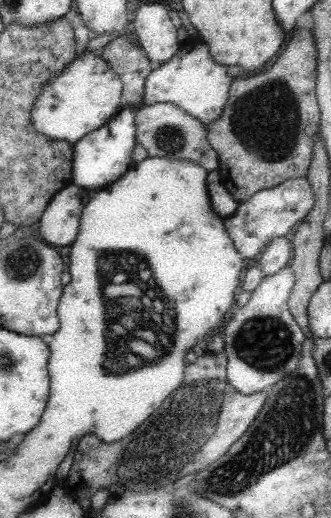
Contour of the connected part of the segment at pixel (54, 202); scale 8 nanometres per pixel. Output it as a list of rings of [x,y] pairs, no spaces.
[[[76,186],[57,191],[39,219],[39,234],[46,243],[58,248],[71,244],[78,230],[80,211],[90,197]]]

